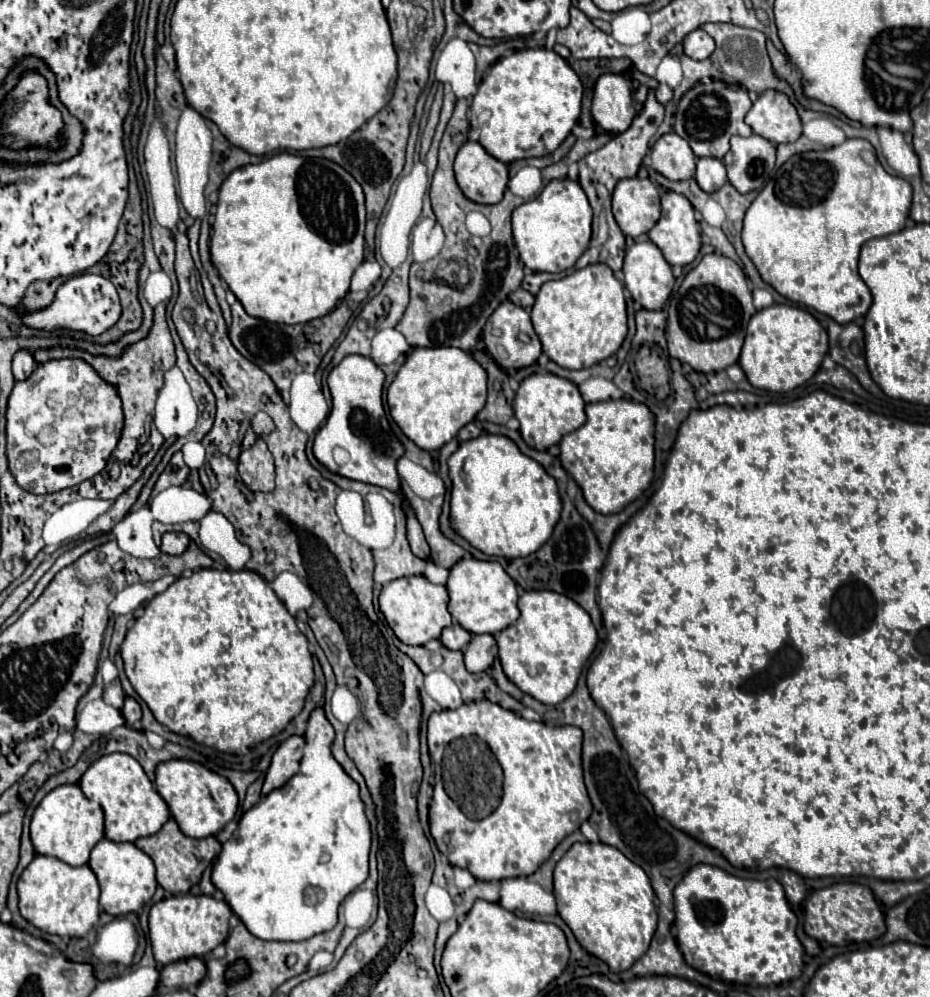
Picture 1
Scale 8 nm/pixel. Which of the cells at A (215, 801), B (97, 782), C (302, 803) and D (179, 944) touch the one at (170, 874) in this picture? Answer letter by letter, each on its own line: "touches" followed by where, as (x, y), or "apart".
A: touches (189, 835)
B: touches (153, 833)
C: touches (219, 853)
D: touches (178, 894)

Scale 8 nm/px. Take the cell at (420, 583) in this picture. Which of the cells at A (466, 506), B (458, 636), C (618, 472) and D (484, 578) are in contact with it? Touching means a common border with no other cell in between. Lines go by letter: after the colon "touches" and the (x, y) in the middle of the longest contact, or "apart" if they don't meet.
A: apart
B: touches (444, 629)
C: apart
D: touches (447, 602)

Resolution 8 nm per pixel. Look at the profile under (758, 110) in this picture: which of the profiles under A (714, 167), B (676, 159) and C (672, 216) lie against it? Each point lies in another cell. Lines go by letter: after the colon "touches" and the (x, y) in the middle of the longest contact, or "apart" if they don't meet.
A: apart
B: apart
C: apart

